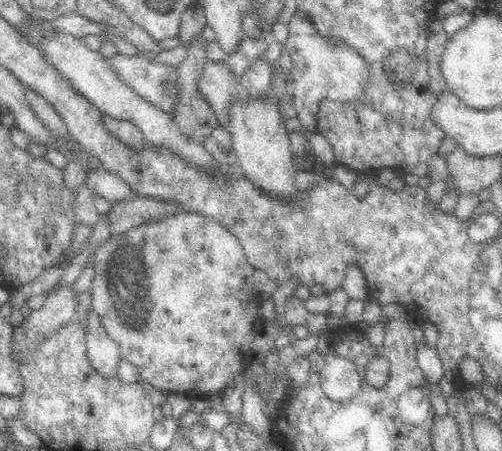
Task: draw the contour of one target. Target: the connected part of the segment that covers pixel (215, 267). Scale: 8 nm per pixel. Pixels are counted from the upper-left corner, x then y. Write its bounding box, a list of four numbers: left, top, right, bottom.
[89,212,260,398]

